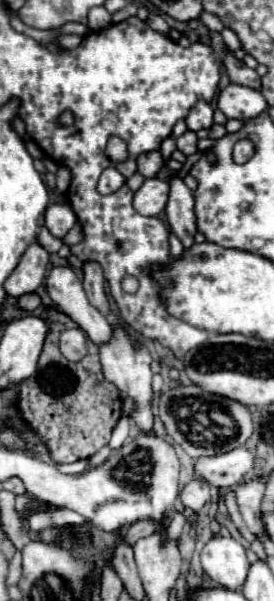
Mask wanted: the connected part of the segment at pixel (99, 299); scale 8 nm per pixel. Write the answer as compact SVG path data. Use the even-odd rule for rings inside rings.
M85 261L81 271L83 271L83 287L85 287L85 293L91 301L91 305L97 307L103 315L107 315L109 313L109 301L105 295L103 271L99 269L99 265L95 261Z

